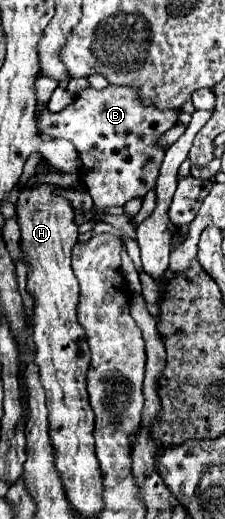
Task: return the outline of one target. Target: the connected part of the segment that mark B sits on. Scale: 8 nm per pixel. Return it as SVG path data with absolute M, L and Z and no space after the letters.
M42 76L35 83L37 105L45 104L37 128L41 134L65 138L75 144L75 150L83 162L81 172L85 176L81 176L81 180L93 198L93 204L97 208L109 208L123 206L133 198L143 200L145 194L155 188L155 180L165 156L165 148L159 146L159 138L177 124L179 110L159 110L153 104L145 106L141 104L137 88L109 84L103 90L85 88L65 110L51 114L46 106L46 91L52 91L52 79Z

